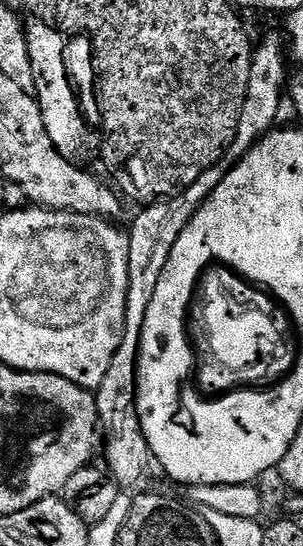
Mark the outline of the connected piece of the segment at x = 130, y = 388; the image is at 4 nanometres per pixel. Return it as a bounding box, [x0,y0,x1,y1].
[95,165,225,488]

